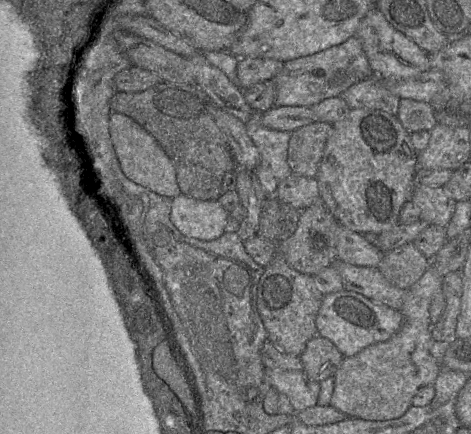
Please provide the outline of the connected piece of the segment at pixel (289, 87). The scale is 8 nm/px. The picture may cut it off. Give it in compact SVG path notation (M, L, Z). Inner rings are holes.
M356 35L345 42L312 55L284 62L282 70L273 78L275 87L275 106L314 106L319 102L343 94L353 84L374 76L362 44Z

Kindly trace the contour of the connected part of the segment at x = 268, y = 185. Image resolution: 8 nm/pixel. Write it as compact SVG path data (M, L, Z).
M253 111L250 119L245 123L246 131L260 153L260 163L255 173L267 195L275 195L281 181L291 175L292 171L287 161L288 145L291 132L266 128L262 124L262 113Z

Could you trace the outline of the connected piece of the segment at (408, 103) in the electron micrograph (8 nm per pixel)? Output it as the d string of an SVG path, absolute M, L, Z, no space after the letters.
M403 98L399 100L398 119L409 132L431 131L437 124L432 104Z

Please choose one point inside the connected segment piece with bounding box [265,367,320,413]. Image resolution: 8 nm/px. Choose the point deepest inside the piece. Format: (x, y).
(303, 392)

